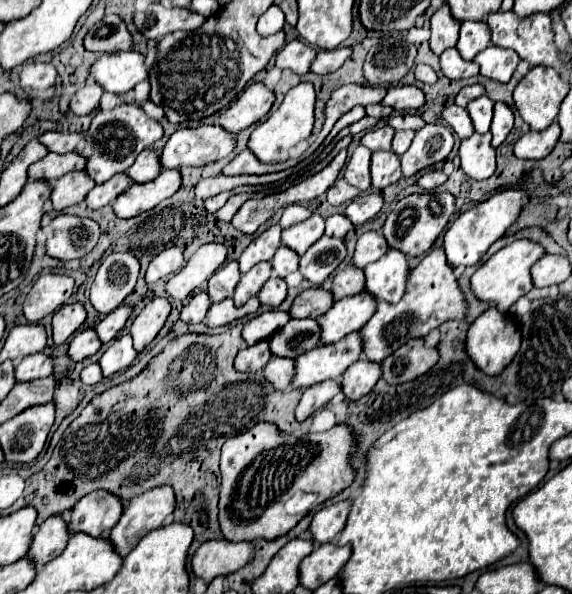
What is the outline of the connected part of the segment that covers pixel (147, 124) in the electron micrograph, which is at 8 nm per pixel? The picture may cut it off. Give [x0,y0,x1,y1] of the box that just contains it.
[76,104,162,184]

